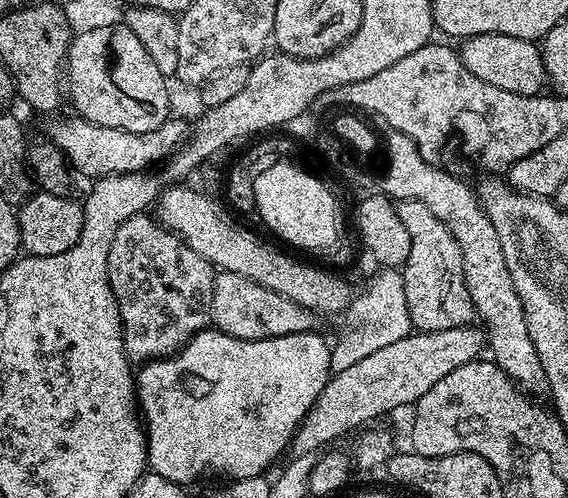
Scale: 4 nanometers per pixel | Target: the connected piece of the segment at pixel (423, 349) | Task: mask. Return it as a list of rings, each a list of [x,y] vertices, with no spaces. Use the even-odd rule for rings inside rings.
[[[467,323],[448,331],[411,331],[404,339],[396,339],[396,343],[380,347],[380,351],[372,351],[372,355],[352,363],[352,367],[344,367],[344,371],[334,373],[326,382],[324,391],[320,391],[316,403],[312,403],[308,415],[304,415],[298,424],[294,439],[288,446],[289,452],[295,457],[317,454],[331,446],[328,444],[332,441],[348,436],[353,429],[361,430],[365,421],[374,421],[405,405],[413,406],[424,391],[440,383],[444,375],[456,371],[456,367],[464,367],[464,363],[479,360],[486,348],[485,328]]]

